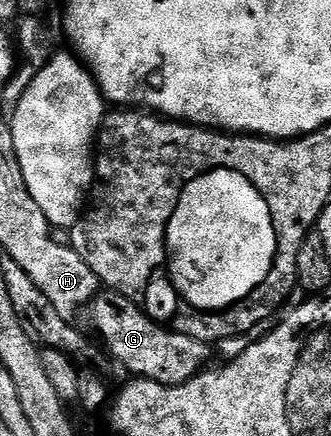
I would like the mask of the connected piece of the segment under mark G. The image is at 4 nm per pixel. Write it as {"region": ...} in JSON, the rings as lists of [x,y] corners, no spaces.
{"region":[[[112,291],[98,292],[91,302],[92,309],[93,325],[97,328],[97,333],[101,336],[106,351],[134,378],[163,383],[164,385],[181,385],[196,377],[206,368],[207,362],[205,360],[209,357],[210,349],[206,342],[173,332],[172,329],[154,321],[152,317],[148,317],[139,305],[136,305],[131,299],[127,299],[123,294]]]}

